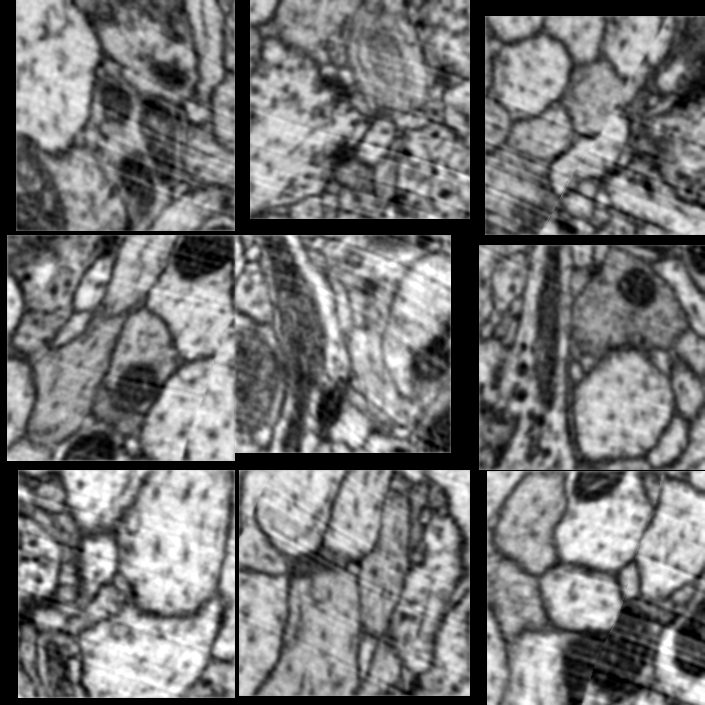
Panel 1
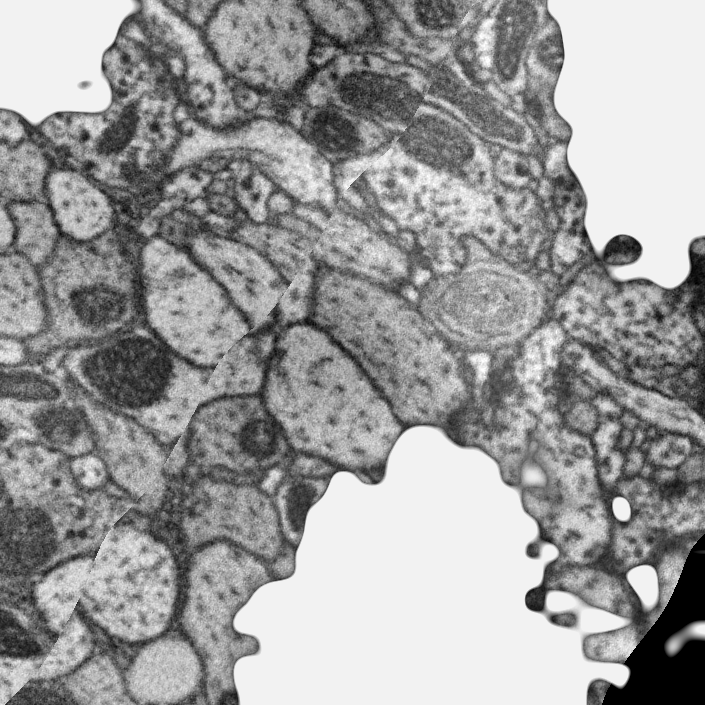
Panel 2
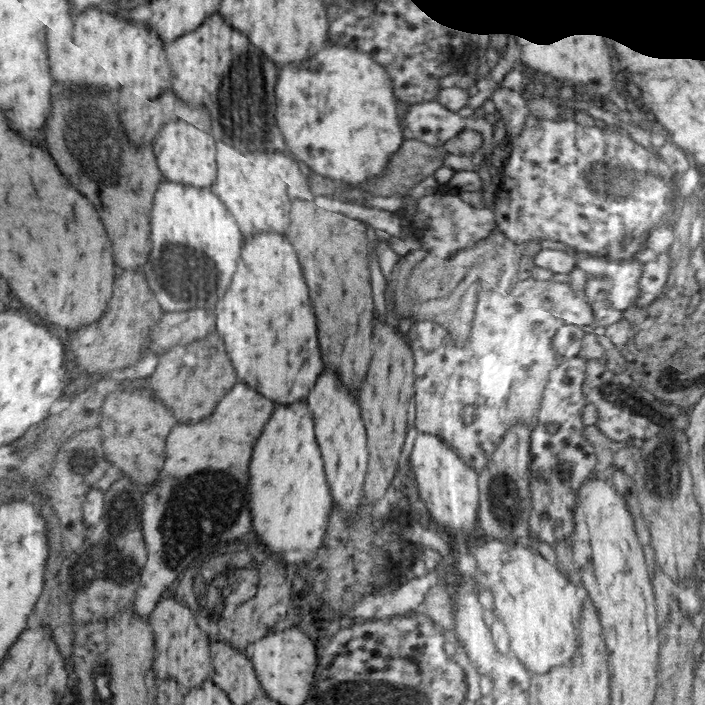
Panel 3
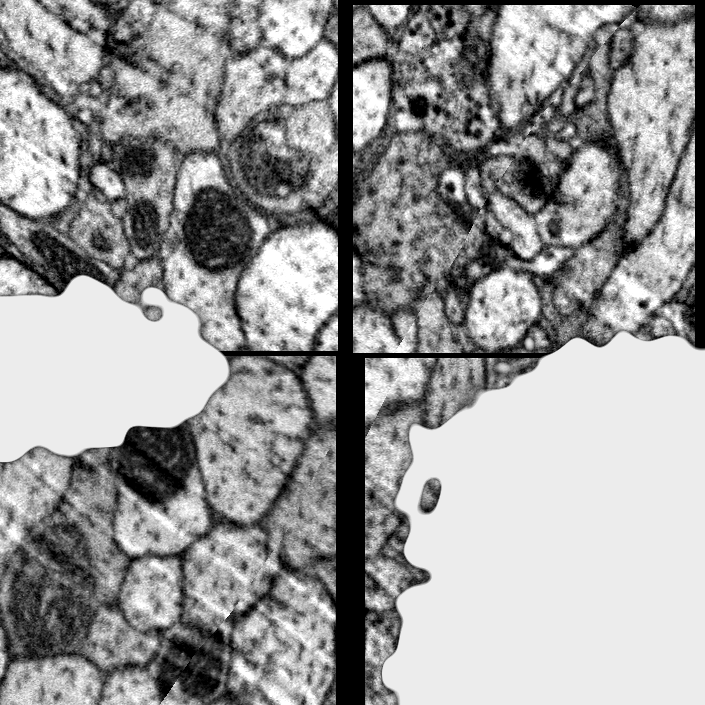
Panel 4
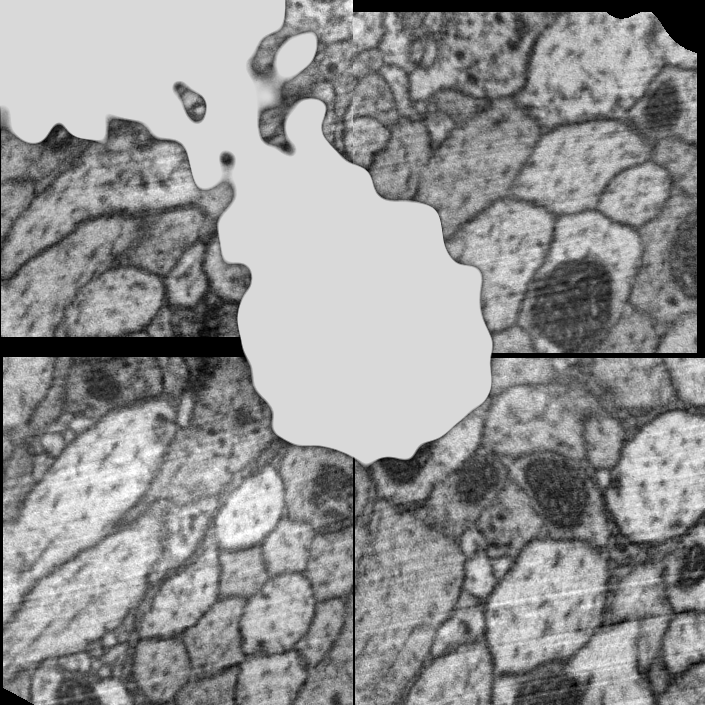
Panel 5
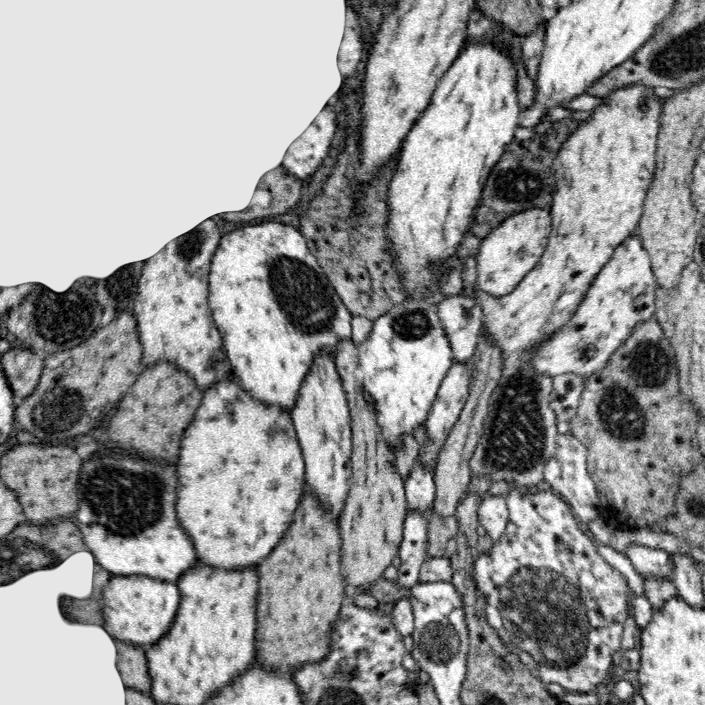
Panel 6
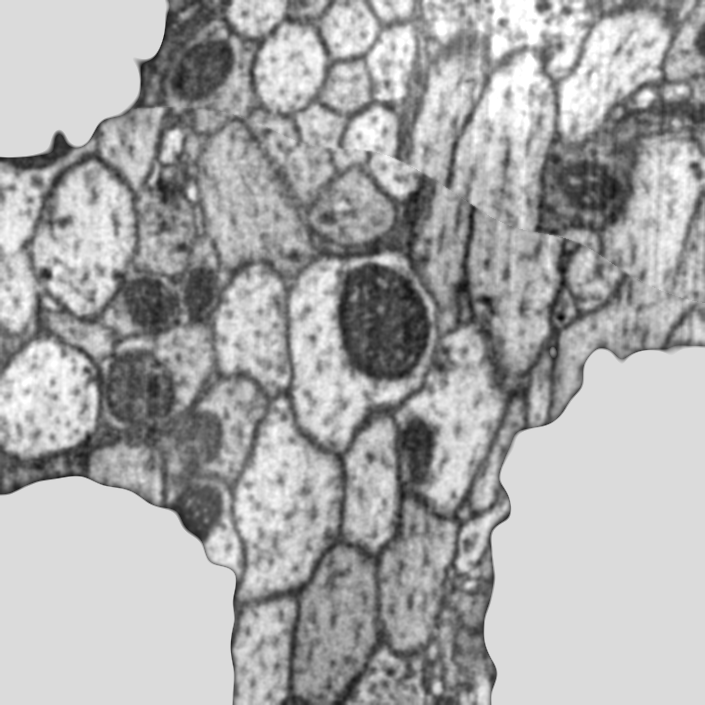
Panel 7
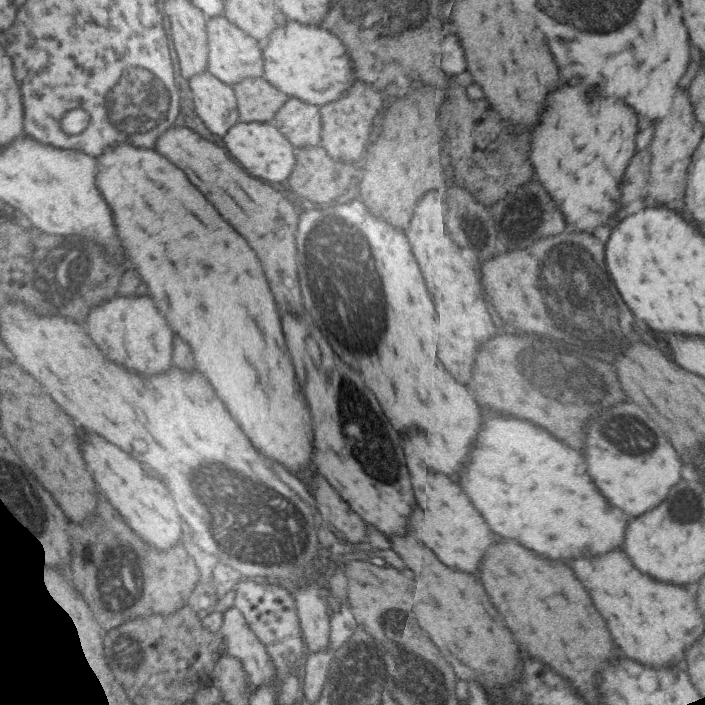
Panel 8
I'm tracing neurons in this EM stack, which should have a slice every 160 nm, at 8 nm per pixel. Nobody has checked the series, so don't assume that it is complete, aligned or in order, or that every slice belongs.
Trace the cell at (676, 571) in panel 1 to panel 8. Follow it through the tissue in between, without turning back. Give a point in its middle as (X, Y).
(651, 621)

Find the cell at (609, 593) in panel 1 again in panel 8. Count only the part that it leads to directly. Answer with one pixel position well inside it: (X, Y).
(677, 540)

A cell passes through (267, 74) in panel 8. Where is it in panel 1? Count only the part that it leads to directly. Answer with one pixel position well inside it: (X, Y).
(530, 76)

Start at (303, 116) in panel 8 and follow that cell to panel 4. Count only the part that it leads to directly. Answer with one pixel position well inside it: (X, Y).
(313, 76)

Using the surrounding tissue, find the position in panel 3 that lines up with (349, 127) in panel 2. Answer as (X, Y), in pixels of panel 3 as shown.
(513, 502)

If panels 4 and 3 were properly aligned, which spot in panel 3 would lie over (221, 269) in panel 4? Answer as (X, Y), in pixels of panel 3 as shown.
(228, 464)

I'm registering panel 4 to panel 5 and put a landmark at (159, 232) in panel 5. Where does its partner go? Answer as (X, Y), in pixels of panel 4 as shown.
(576, 302)

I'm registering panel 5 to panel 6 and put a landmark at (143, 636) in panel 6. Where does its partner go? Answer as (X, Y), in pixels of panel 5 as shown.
(656, 157)

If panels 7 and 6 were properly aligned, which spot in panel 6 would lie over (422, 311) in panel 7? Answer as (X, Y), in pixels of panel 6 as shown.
(341, 305)

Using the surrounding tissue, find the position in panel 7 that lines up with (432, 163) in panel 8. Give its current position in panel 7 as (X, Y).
(245, 265)

